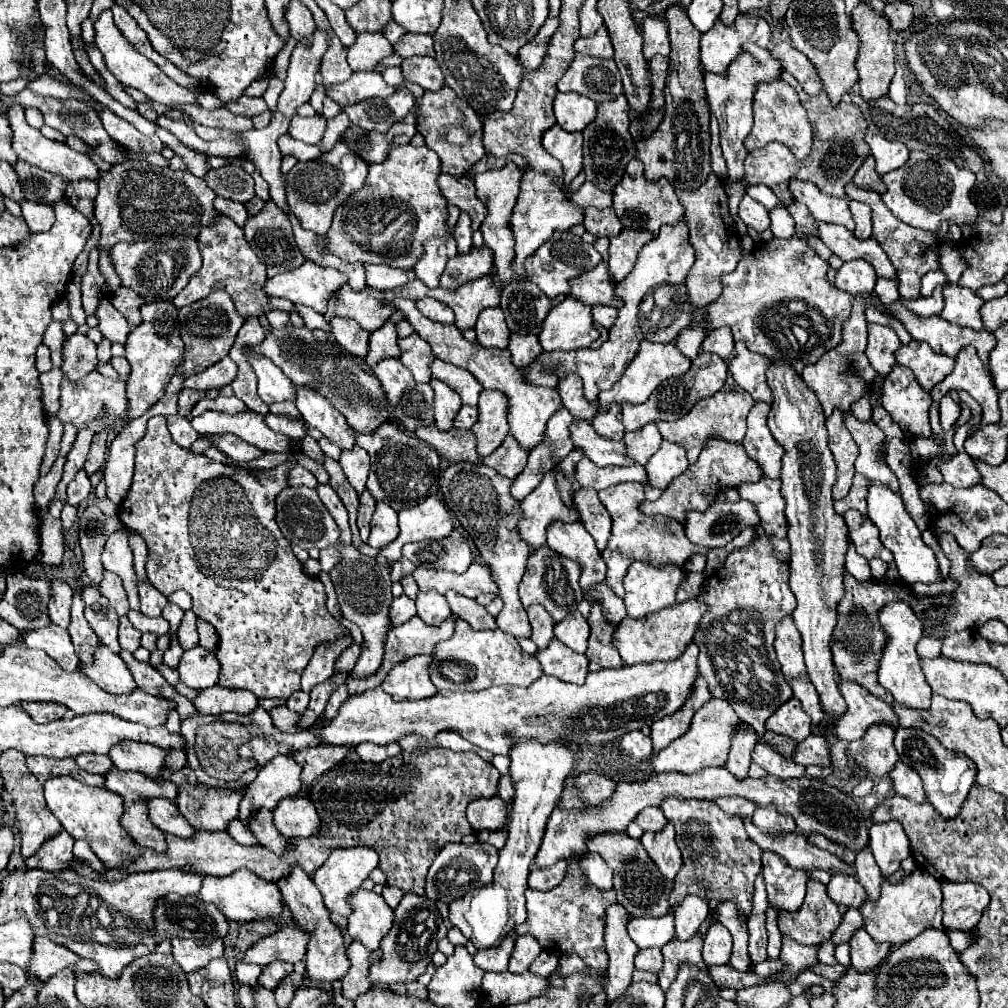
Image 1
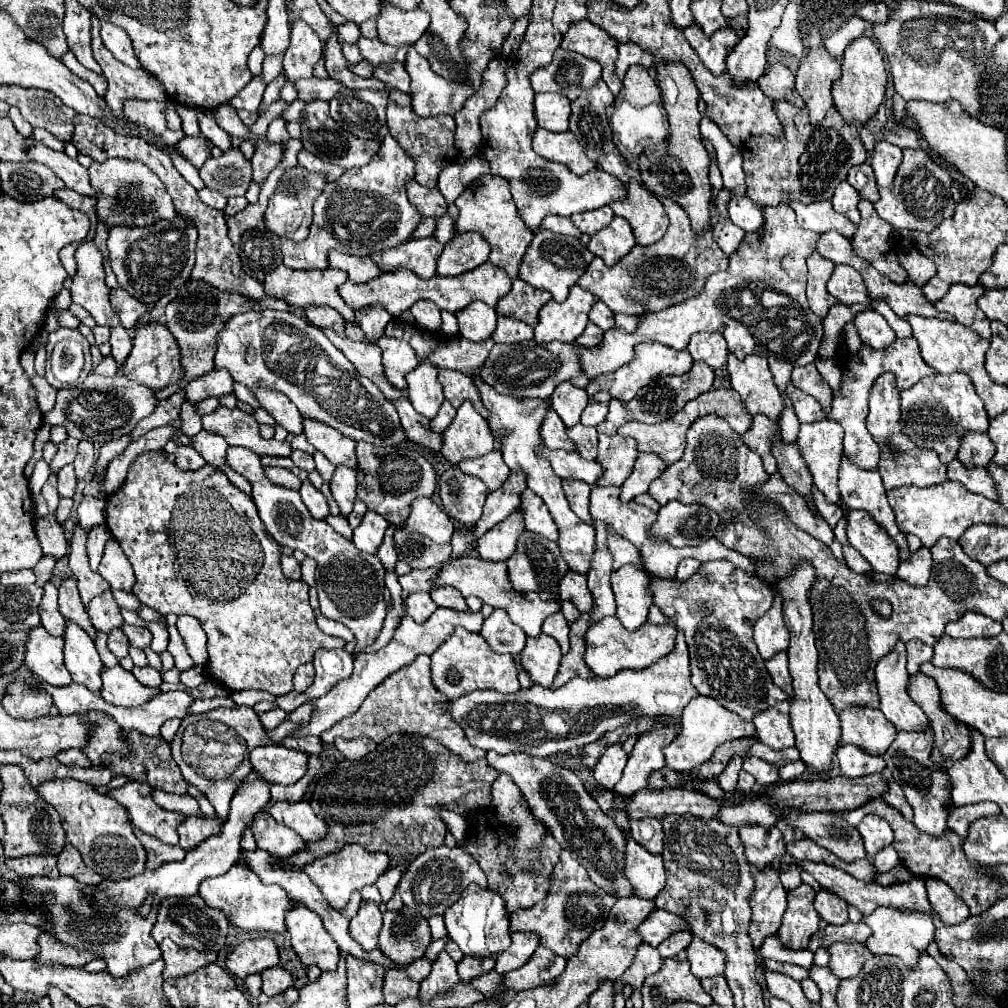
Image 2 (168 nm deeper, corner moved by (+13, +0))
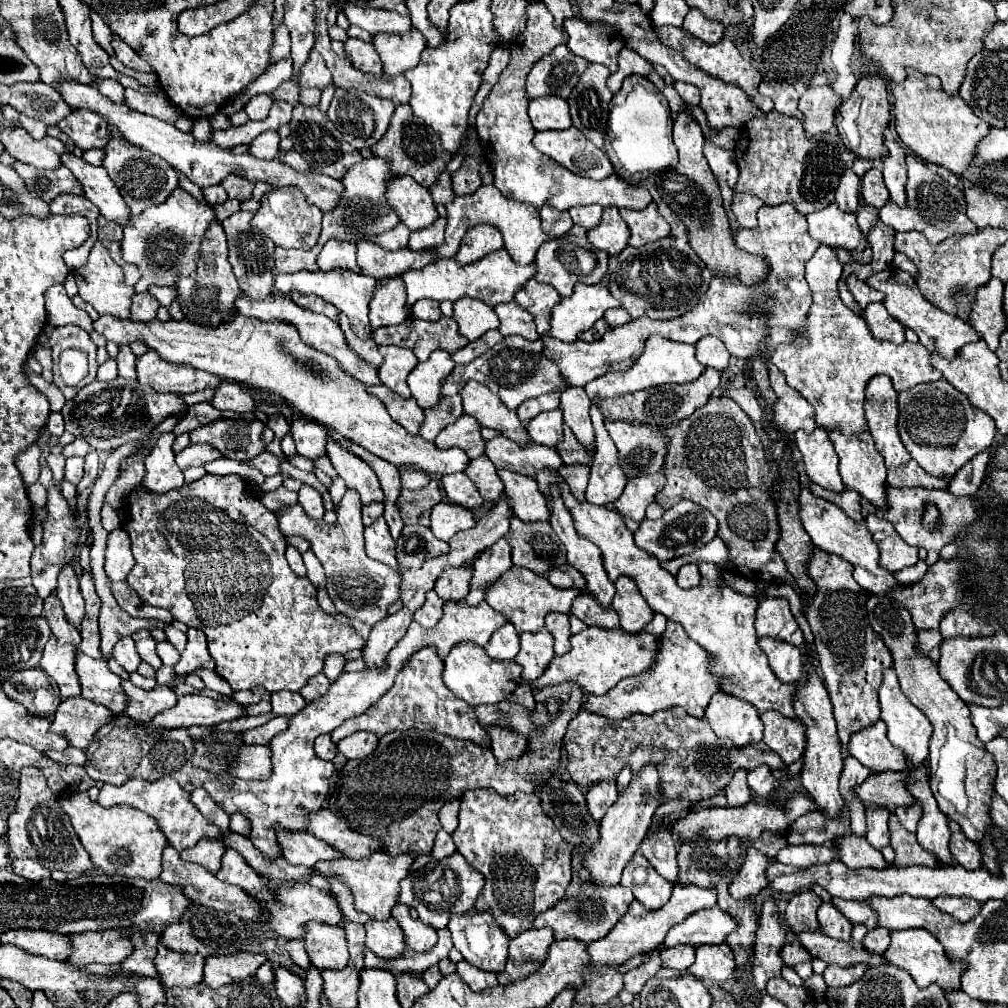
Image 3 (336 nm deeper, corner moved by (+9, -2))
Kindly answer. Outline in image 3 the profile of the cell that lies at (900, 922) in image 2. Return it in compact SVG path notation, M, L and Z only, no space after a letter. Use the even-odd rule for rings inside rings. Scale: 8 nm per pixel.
M903 929L903 931L891 931L891 945L883 953L883 959L891 965L897 965L913 977L917 987L925 987L931 983L939 983L943 989L957 989L959 977L965 965L961 961L951 961L945 955L943 945L937 941L937 937L925 929Z

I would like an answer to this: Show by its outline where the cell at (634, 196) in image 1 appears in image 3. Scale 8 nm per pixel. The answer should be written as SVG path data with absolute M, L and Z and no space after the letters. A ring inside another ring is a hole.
M653 201L641 211L619 209L619 213L631 229L629 245L633 245L633 247L641 247L649 241L659 241L665 235L669 235L669 223L659 215L657 205Z

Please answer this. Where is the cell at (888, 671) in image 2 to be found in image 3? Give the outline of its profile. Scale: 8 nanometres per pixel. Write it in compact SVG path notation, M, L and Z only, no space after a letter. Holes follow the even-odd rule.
M887 667L883 671L883 683L879 687L879 703L881 703L881 719L887 723L887 737L889 741L903 749L903 753L913 761L913 765L919 765L927 759L927 747L931 737L931 725L927 723L927 717L903 695L899 689L899 681L893 667Z

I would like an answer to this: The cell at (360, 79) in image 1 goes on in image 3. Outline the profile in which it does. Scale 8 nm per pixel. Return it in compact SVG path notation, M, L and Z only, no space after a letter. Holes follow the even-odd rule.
M289 79L289 81L285 81L281 87L277 87L277 91L271 93L271 95L273 95L275 99L293 103L293 107L295 107L295 105L299 105L299 93L301 93L299 81L297 81L297 79Z

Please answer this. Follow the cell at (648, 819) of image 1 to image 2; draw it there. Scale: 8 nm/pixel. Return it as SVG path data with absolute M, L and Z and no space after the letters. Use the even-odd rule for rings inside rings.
M631 819L631 837L649 853L663 853L663 825L659 819Z

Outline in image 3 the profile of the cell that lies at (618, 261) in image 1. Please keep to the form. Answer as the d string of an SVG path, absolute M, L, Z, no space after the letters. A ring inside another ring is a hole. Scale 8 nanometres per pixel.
M615 207L605 209L601 223L595 229L587 231L587 239L591 241L591 245L595 249L607 251L609 255L619 255L627 247L629 235L629 227Z

